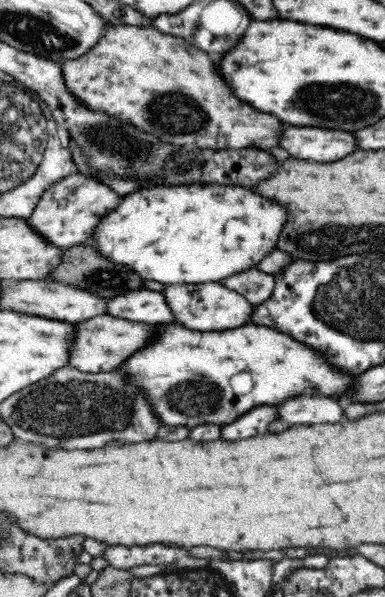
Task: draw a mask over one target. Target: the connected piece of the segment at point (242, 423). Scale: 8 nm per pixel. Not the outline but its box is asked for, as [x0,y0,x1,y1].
[221,405,279,439]

